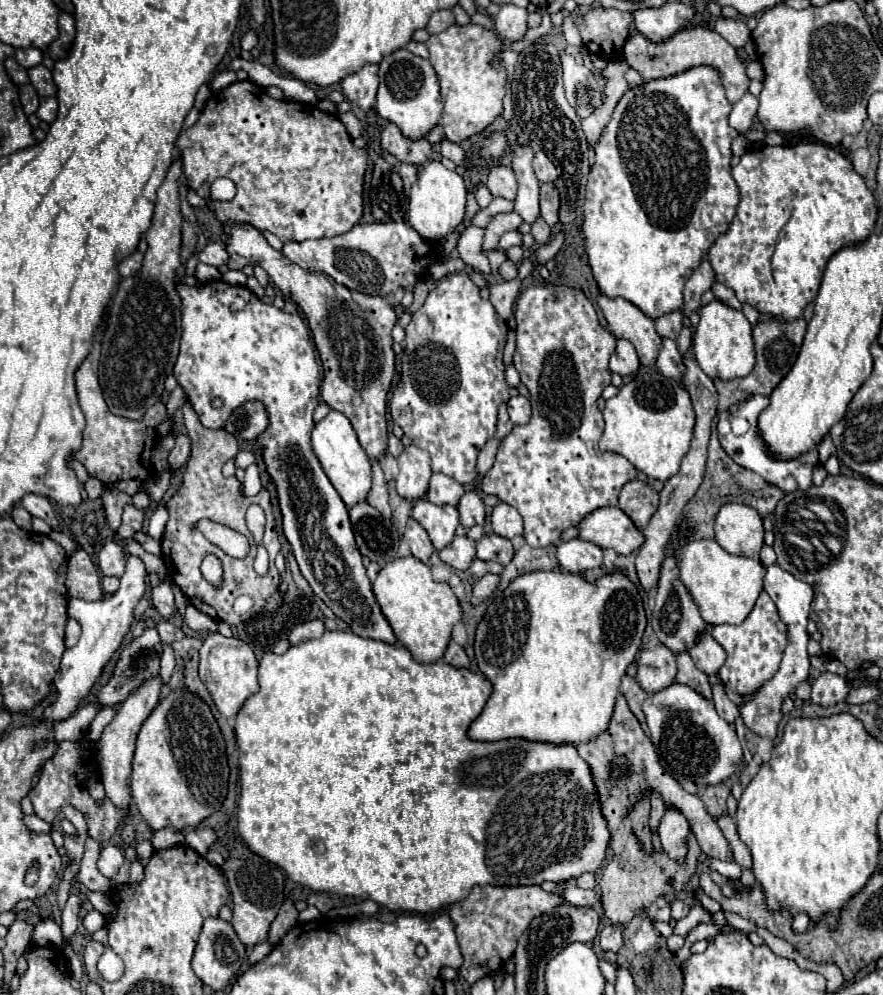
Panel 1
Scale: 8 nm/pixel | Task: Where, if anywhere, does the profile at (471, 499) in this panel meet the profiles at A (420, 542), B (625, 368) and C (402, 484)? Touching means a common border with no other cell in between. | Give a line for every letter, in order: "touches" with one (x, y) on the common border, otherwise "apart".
A: apart
B: apart
C: apart

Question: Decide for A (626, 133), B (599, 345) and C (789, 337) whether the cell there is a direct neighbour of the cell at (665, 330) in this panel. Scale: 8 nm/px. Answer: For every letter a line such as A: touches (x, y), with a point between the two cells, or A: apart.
A: touches (667, 313)
B: apart
C: apart

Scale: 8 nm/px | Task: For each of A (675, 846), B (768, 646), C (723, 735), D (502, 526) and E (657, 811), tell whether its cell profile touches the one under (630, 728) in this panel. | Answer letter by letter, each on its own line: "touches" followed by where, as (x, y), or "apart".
A: touches (682, 813)
B: apart
C: touches (659, 759)
D: apart
E: touches (659, 794)

